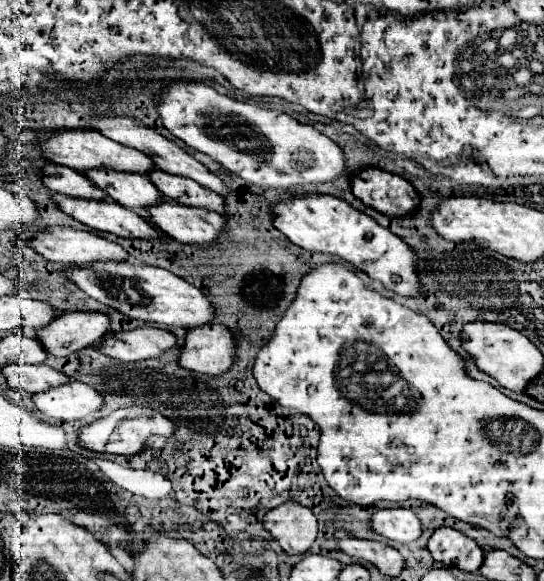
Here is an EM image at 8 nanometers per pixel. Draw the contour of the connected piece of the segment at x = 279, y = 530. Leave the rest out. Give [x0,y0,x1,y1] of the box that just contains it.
[263,502,317,554]

